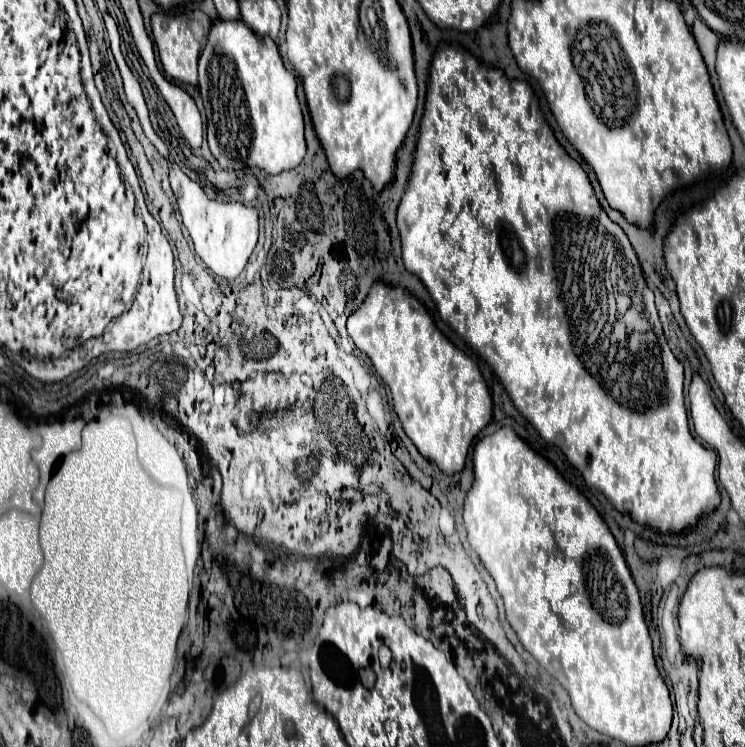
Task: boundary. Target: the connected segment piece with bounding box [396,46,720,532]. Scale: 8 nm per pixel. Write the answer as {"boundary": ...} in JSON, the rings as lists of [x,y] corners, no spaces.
{"boundary":[[[448,46],[438,48],[432,60],[432,82],[426,96],[426,110],[420,124],[412,172],[396,212],[396,224],[402,240],[402,262],[424,282],[438,306],[440,318],[486,360],[500,382],[504,380],[504,388],[520,414],[546,442],[556,444],[564,452],[568,462],[580,470],[588,486],[600,490],[622,514],[630,514],[636,522],[648,524],[660,532],[682,532],[684,528],[694,526],[706,510],[714,510],[720,504],[716,486],[718,458],[714,458],[716,454],[712,450],[694,442],[690,434],[684,404],[684,368],[668,348],[658,320],[654,294],[646,286],[636,252],[628,236],[602,210],[586,170],[582,170],[556,140],[540,112],[532,86],[530,96],[516,96],[512,80],[502,70],[490,68],[484,62],[480,64],[468,52],[452,50]]]}

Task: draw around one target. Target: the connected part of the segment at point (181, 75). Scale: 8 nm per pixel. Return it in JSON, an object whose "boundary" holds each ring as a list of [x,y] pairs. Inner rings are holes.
{"boundary":[[[166,14],[152,16],[152,36],[168,78],[184,84],[198,84],[198,56],[200,42],[188,26],[188,16],[168,18]]]}

